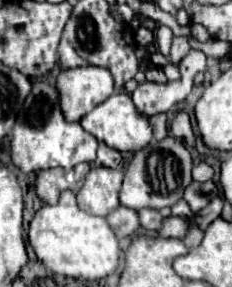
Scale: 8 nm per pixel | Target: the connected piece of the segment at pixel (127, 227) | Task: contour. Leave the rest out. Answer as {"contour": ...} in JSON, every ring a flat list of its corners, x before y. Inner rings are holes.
{"contour":[[118,207,114,213,110,213,106,217,108,225,112,227,112,231,116,233,118,239,122,237,130,237,138,227,138,213,134,209,126,209,126,207]]}

